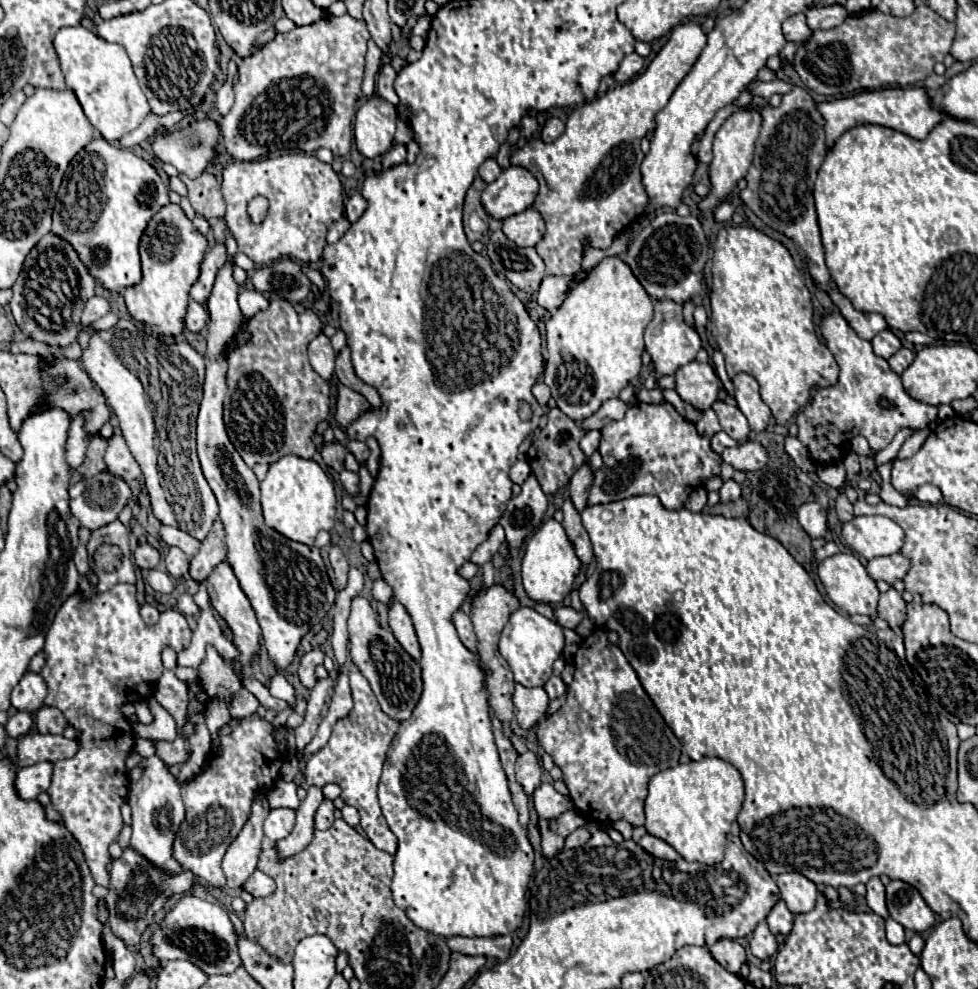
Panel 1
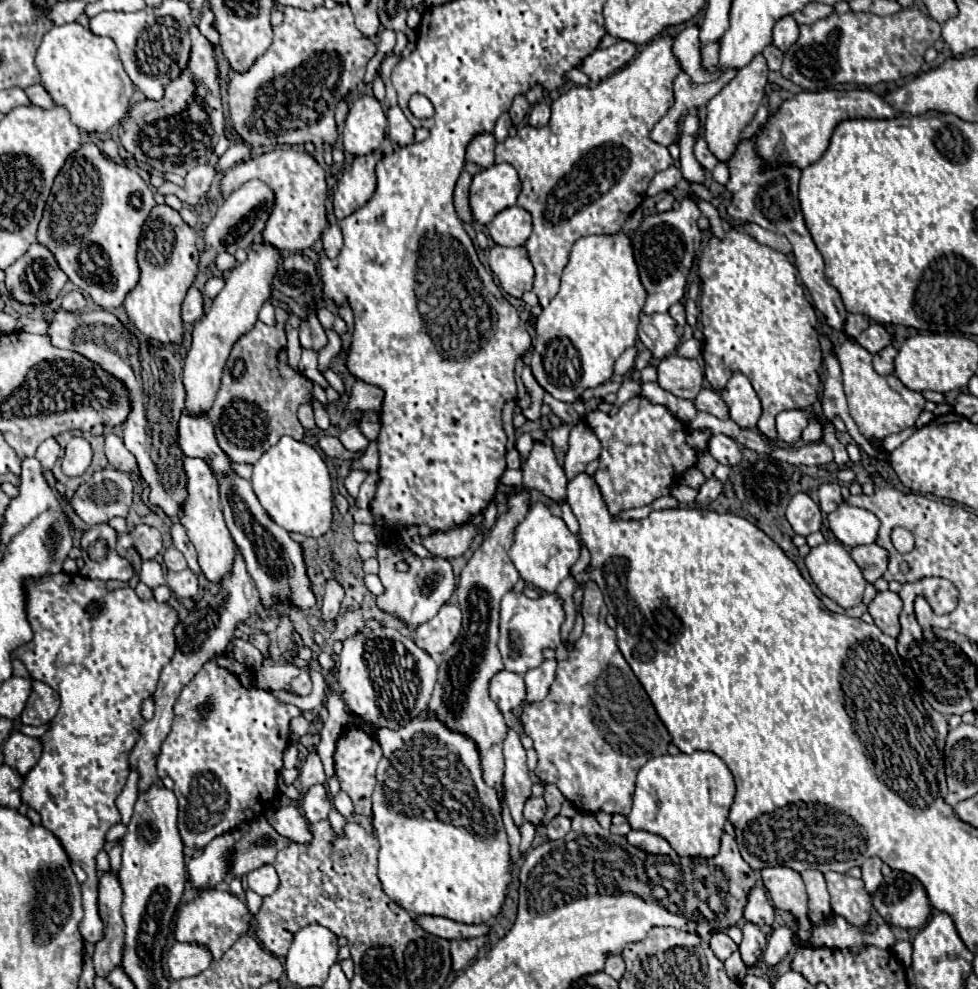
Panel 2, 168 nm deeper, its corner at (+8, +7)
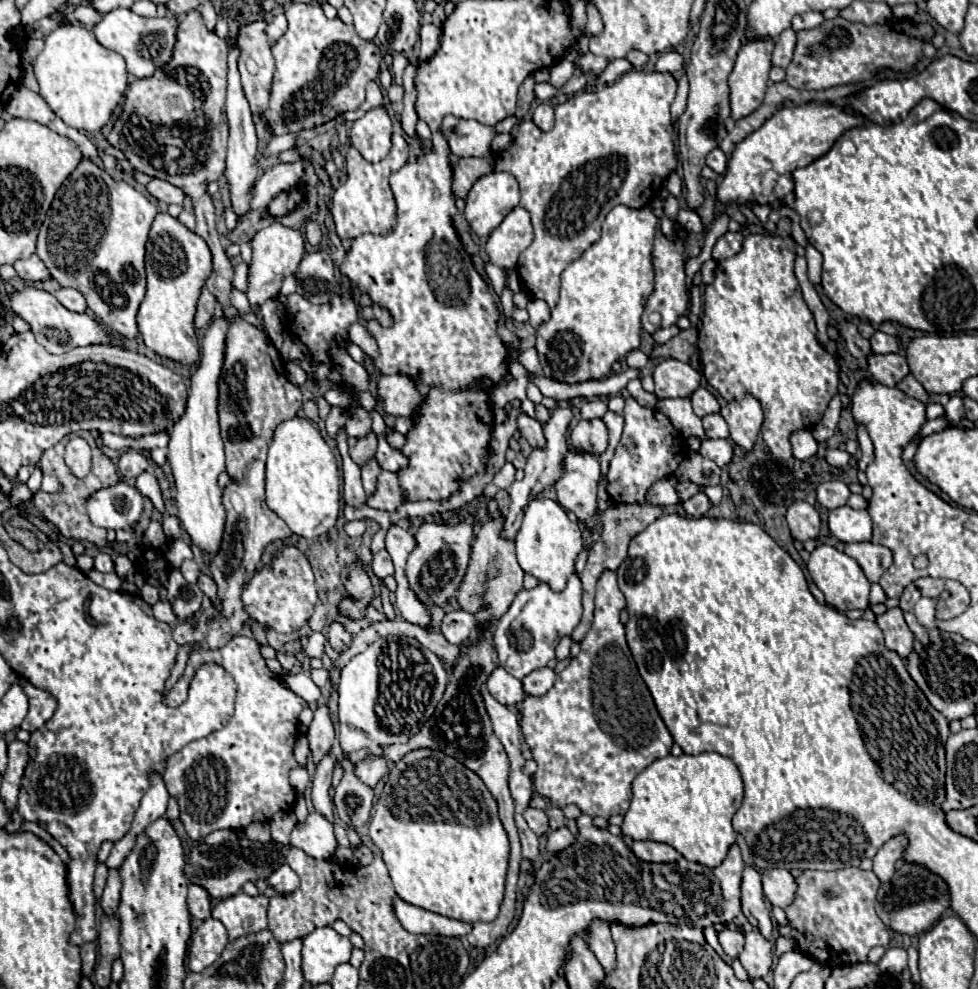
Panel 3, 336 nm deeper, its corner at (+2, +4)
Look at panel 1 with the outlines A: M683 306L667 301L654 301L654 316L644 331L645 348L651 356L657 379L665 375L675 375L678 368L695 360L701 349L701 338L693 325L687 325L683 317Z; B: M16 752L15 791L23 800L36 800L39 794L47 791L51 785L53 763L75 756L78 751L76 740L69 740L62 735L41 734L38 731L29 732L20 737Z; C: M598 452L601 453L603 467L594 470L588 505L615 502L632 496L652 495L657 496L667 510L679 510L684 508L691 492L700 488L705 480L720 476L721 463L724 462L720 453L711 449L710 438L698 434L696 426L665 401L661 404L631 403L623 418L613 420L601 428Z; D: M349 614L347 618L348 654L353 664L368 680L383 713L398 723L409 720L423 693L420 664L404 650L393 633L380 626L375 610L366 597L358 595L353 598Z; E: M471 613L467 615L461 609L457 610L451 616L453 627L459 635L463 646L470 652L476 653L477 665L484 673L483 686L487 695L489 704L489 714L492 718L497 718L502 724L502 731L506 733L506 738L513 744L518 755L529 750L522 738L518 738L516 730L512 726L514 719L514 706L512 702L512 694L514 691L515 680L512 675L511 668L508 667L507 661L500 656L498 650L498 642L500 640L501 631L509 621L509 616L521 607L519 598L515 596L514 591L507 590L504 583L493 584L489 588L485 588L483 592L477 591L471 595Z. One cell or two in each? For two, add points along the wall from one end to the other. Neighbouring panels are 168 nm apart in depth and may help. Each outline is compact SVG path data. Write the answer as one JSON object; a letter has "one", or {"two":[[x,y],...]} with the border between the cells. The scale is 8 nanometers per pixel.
{"A":"one","B":{"two":[[52,763],[50,761],[39,761],[17,768]]},"C":"one","D":"one","E":{"two":[[470,615],[470,622],[475,634],[476,652]]}}

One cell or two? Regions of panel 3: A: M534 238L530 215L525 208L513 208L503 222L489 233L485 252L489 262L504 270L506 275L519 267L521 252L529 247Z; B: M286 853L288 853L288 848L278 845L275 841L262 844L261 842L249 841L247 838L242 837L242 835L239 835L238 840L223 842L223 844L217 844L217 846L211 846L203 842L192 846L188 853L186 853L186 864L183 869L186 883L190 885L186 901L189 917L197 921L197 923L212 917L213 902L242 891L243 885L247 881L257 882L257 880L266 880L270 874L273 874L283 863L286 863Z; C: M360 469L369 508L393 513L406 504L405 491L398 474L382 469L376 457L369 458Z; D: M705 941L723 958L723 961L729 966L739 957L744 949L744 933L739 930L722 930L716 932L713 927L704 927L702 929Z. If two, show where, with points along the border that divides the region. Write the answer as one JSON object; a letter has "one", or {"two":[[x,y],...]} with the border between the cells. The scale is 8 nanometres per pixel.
{"A":"one","B":{"two":[[189,884],[194,883],[201,887],[213,901]]},"C":{"two":[[382,469],[376,478],[374,494],[368,497]]},"D":{"two":[[718,932],[717,939],[720,947],[734,958]]}}

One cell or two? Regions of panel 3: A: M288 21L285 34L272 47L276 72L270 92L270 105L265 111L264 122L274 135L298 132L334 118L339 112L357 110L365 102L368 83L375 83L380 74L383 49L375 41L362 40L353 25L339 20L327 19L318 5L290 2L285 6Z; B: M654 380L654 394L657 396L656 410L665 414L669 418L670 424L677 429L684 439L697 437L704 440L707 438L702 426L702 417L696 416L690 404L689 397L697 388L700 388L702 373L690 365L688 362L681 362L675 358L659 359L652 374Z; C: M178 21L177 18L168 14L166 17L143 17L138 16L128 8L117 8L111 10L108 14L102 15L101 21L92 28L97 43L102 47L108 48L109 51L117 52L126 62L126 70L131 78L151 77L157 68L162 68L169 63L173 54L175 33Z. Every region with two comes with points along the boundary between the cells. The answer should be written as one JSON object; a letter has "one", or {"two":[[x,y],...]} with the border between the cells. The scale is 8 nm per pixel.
{"A":"one","B":{"two":[[687,397],[672,397],[658,399]]},"C":"one"}

